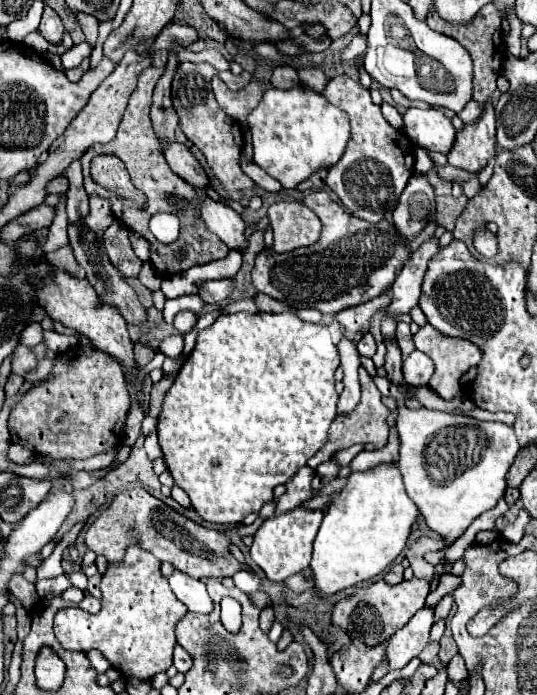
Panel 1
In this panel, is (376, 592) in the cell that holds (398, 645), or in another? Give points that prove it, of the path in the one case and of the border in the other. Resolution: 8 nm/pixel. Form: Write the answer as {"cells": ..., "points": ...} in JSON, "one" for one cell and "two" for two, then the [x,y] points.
{"cells":"two","points":[[386,643],[400,628],[403,628],[415,616],[415,613],[417,613],[419,609],[423,608],[423,605],[426,605]]}

